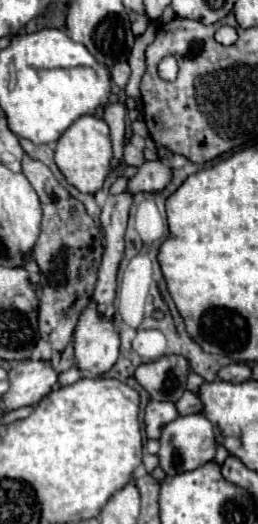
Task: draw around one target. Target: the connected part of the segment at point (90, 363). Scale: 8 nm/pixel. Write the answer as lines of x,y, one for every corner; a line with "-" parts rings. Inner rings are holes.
90,302
74,330
76,366
92,372
92,376
102,376
118,360
118,346
120,338
114,324
108,318
98,316
96,304

